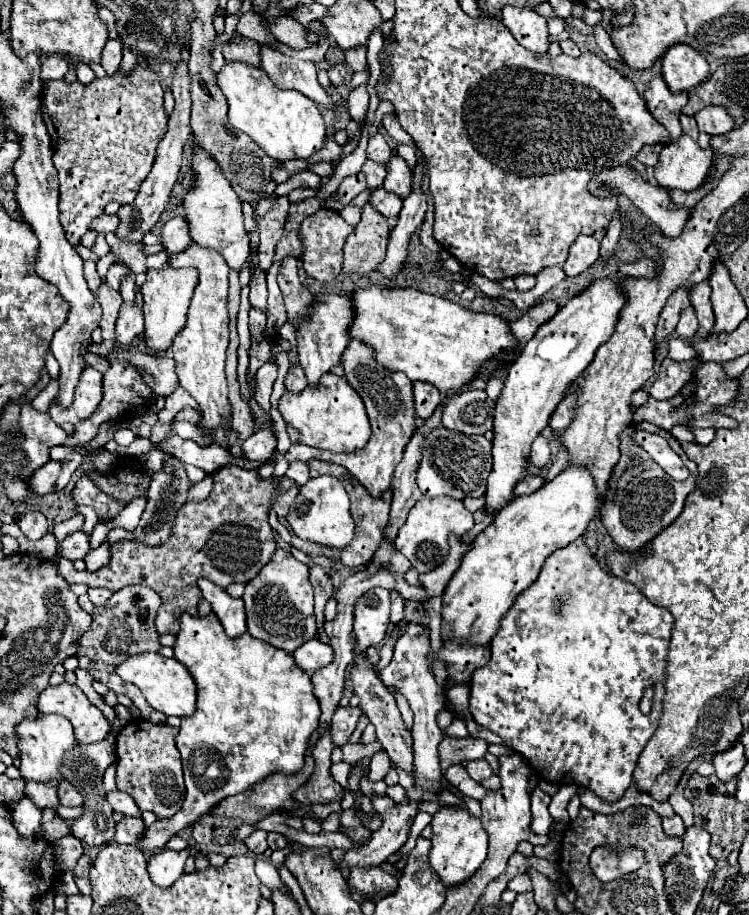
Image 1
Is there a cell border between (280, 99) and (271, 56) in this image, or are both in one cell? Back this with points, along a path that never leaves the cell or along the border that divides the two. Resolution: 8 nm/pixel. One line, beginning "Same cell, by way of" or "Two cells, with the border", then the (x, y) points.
Two cells, with the border (262, 68), (281, 90), (301, 92), (301, 94), (304, 94), (318, 105)

